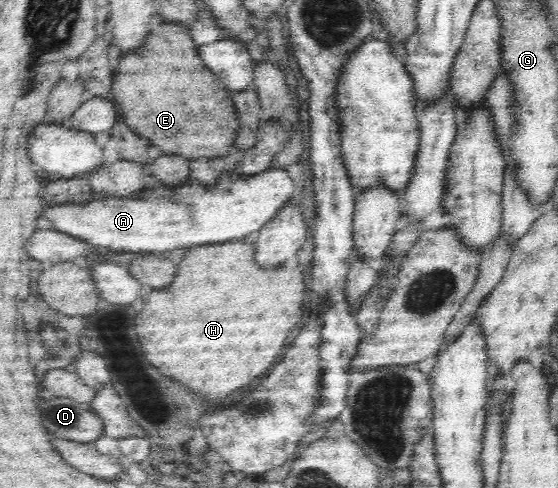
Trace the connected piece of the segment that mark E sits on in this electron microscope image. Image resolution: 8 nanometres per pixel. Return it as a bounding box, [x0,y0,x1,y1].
[112,21,239,186]

